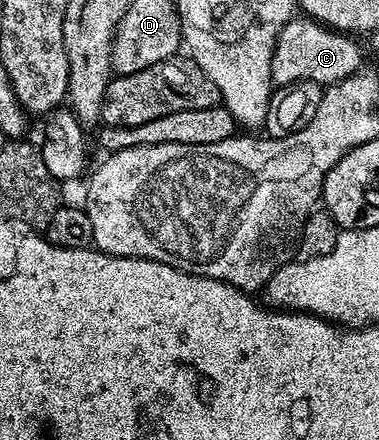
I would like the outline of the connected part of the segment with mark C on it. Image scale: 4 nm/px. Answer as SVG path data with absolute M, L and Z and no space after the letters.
M295 17L285 23L272 53L270 78L278 87L296 81L329 85L355 75L363 66L362 55L349 34L333 30L306 17Z

